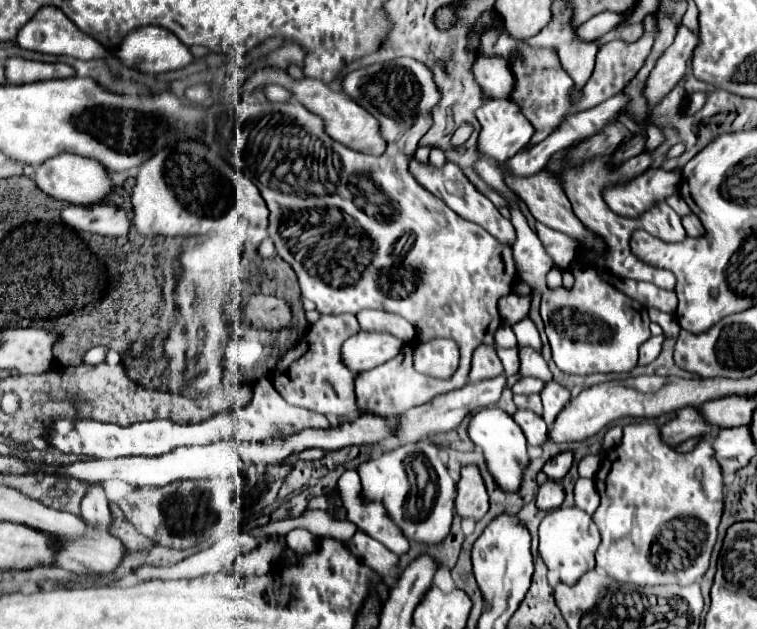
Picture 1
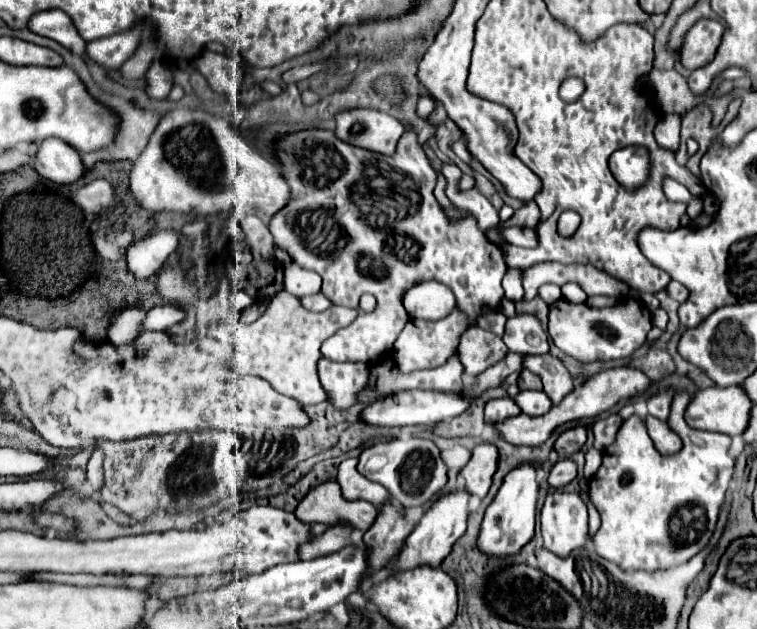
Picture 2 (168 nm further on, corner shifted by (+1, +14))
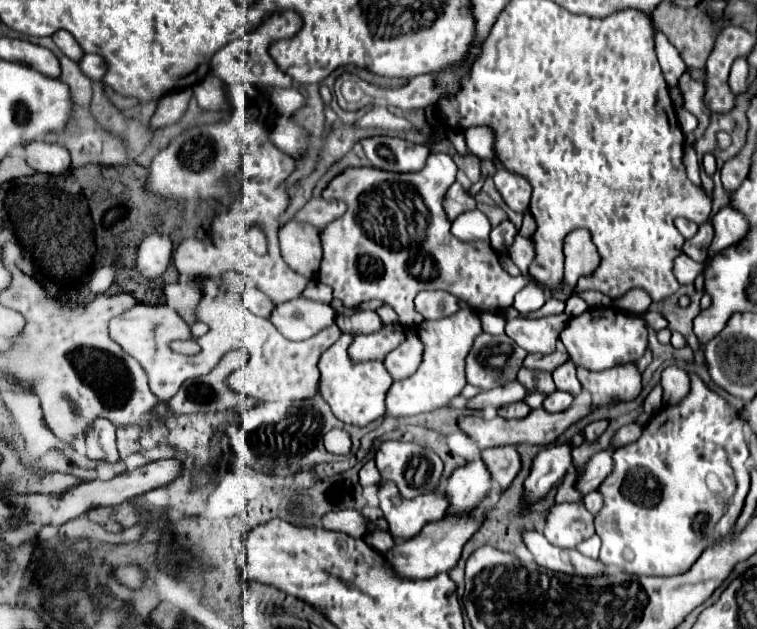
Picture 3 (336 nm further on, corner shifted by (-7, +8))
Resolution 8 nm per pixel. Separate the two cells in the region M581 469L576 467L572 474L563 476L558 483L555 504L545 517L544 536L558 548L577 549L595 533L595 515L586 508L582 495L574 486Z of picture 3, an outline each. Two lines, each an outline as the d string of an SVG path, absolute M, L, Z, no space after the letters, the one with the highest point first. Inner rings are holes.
M576 467L576 471L572 474L567 473L563 476L563 479L558 483L557 494L555 494L555 503L564 502L579 502L583 501L582 495L575 489L575 481L578 479L578 475L581 474L581 467Z
M583 501L555 503L545 517L544 536L554 546L562 549L577 549L580 543L594 536L595 515L586 508Z

